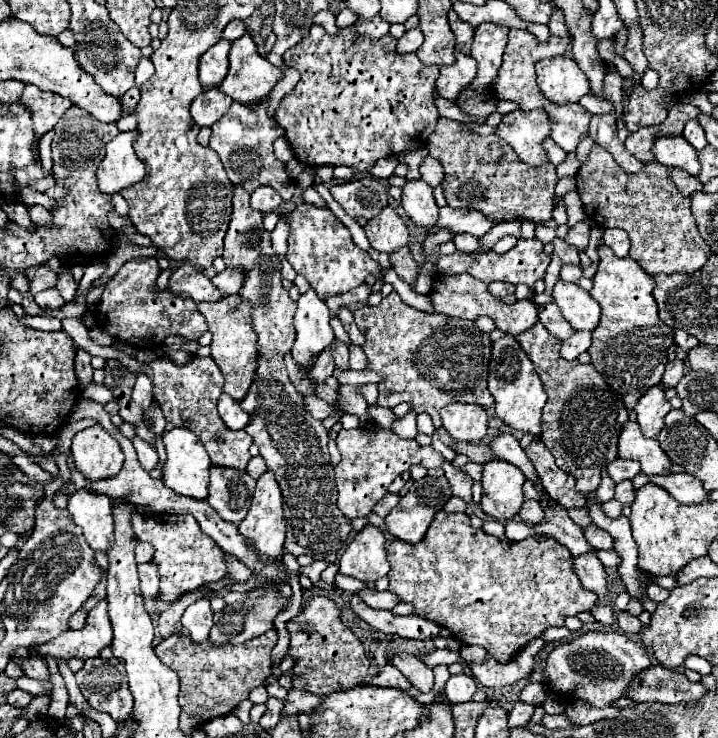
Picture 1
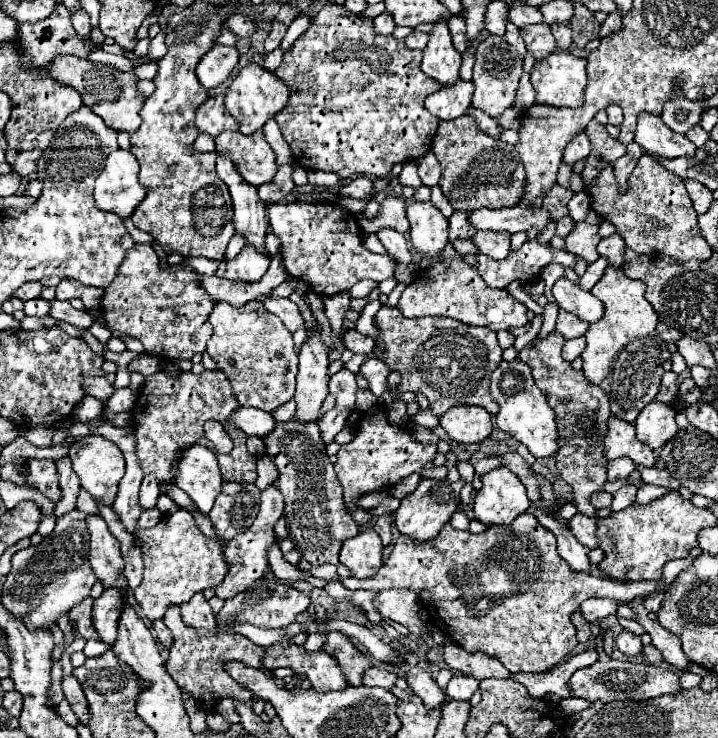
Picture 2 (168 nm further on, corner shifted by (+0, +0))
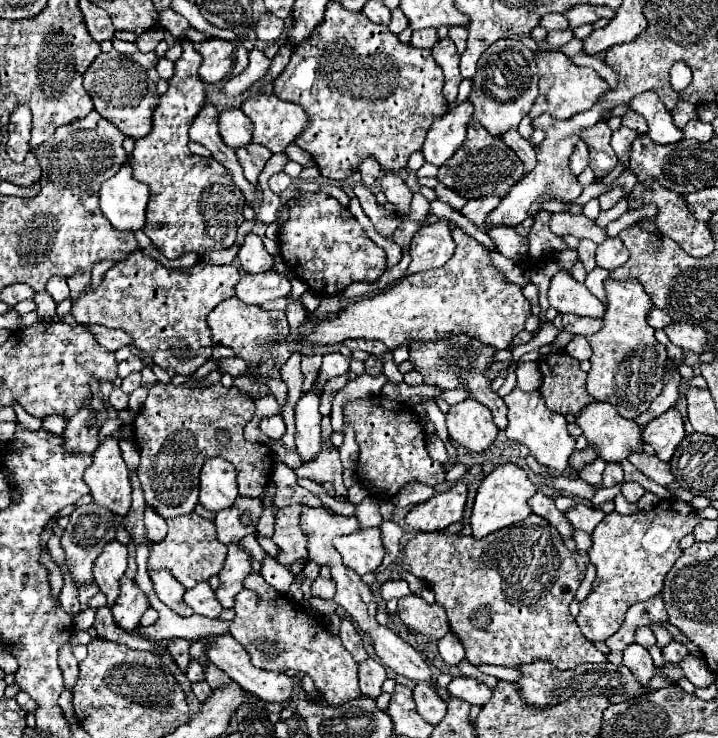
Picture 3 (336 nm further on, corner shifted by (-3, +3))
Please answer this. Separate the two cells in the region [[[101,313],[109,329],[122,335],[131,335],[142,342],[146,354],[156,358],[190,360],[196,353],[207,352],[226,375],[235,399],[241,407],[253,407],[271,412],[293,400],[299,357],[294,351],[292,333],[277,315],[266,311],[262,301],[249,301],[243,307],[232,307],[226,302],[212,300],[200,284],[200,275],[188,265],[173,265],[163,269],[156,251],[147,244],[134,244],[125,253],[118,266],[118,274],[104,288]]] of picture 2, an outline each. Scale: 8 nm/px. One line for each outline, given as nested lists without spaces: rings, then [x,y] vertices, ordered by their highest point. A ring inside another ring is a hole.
[[[134,244],[118,266],[118,274],[104,288],[101,313],[109,329],[131,335],[142,342],[146,354],[156,358],[190,360],[196,353],[206,352],[213,330],[209,315],[217,301],[212,300],[200,284],[200,275],[188,265],[163,269],[156,251],[147,244]]]
[[[249,301],[243,307],[217,302],[209,315],[212,338],[206,352],[226,375],[241,407],[271,412],[293,400],[299,357],[294,351],[292,333],[277,315],[266,311],[262,301]]]

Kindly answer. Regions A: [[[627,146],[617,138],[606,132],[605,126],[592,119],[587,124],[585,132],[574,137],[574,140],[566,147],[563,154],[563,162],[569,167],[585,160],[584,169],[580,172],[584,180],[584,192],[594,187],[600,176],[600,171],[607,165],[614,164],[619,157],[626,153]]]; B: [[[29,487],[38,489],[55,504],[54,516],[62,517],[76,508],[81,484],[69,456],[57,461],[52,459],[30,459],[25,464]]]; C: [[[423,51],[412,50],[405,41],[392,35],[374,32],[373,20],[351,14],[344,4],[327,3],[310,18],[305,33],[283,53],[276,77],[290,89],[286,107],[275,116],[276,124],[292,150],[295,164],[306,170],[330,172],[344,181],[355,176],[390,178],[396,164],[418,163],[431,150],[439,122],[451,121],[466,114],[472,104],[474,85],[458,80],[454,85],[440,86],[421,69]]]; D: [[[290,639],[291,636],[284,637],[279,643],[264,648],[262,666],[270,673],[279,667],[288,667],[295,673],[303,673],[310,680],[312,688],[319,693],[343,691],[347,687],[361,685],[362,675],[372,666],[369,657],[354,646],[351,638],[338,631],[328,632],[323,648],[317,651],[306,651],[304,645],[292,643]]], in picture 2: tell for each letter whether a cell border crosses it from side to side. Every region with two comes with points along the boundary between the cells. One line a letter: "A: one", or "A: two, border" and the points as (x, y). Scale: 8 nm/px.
A: two, border (585, 132), (590, 144), (590, 150), (585, 159)
B: two, border (55, 462), (61, 491), (61, 497), (55, 504)
C: two, border (441, 88), (432, 92), (424, 100), (425, 108), (439, 121)
D: two, border (322, 648), (337, 662), (350, 686)

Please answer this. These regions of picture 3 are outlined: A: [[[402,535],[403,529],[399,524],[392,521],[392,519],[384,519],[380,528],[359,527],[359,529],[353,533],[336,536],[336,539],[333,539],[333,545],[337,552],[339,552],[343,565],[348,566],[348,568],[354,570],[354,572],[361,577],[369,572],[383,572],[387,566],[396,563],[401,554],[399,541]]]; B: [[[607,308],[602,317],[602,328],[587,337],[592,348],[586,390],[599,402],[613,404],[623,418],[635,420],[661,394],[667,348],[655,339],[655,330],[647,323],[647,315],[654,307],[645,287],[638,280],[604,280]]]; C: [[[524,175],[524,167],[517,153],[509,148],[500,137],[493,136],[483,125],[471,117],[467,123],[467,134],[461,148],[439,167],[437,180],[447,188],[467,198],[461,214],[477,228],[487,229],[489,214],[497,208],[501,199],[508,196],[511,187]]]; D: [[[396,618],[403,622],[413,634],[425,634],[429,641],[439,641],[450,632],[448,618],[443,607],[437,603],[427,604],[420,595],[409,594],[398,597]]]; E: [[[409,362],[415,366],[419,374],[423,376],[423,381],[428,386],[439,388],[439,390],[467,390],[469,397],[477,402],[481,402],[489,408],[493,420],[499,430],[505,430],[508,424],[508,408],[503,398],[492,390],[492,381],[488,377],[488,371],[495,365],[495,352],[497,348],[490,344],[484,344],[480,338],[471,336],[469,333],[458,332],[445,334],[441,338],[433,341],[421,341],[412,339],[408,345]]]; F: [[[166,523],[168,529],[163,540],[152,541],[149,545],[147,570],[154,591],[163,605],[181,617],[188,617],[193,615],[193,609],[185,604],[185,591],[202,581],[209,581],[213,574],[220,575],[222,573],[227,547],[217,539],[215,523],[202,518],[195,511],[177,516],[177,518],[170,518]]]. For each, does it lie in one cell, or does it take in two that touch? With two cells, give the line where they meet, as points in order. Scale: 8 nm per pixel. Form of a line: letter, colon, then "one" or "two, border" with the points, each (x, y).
A: two, border (380, 528), (384, 555), (378, 570)
B: one
C: two, border (500, 199), (494, 195), (482, 195), (468, 201)
D: one
E: one
F: two, border (149, 573), (159, 570), (168, 571), (186, 589)

